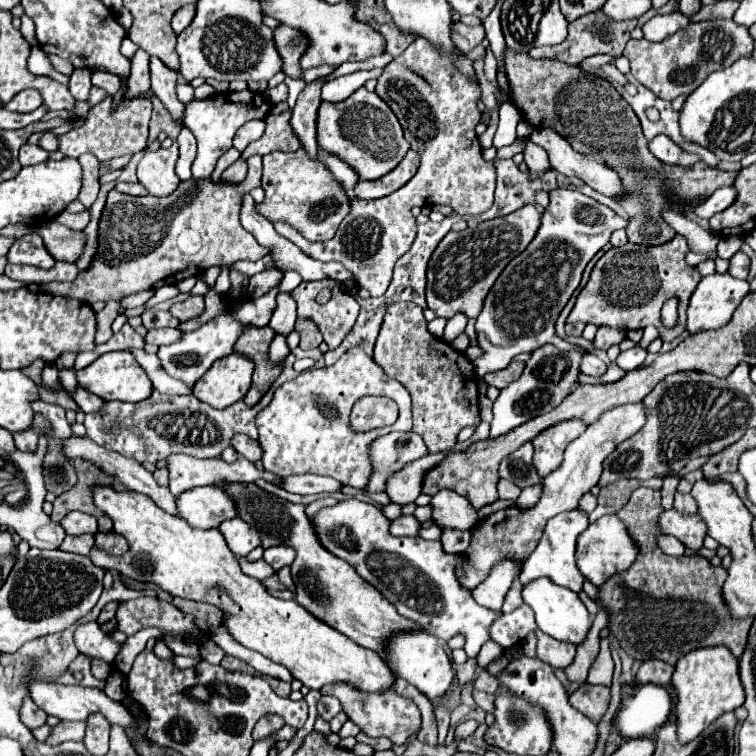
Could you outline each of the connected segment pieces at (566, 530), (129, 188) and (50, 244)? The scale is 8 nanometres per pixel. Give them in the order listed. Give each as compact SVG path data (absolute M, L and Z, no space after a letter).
M580 508L576 510L570 510L570 512L564 512L564 514L558 514L554 516L552 520L548 520L546 528L544 528L544 534L538 542L538 546L534 548L534 552L524 560L524 566L522 566L522 574L520 574L520 580L522 582L530 582L534 578L540 578L540 576L548 576L552 582L556 582L558 586L566 586L574 592L580 592L582 590L582 582L584 582L584 576L580 576L580 570L576 568L576 562L574 562L574 550L576 550L576 540L578 536L588 528L588 514Z
M116 182L116 190L118 192L124 192L124 194L130 194L130 196L144 196L148 194L146 188L138 182Z
M48 222L38 228L38 234L44 240L46 250L56 258L56 260L68 260L74 262L84 248L84 234L74 232L58 222Z

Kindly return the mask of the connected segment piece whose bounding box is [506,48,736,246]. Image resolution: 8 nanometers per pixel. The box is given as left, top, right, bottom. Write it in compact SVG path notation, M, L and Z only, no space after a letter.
M506 48L506 74L516 106L524 112L526 120L536 128L556 128L556 132L562 134L576 152L602 158L610 168L620 172L620 180L624 180L624 188L628 188L632 196L628 196L628 200L618 200L618 204L630 216L626 234L634 244L654 246L676 236L676 232L672 232L672 228L668 228L660 218L660 208L668 206L664 188L672 188L676 200L680 198L680 206L688 206L688 200L700 200L700 196L708 198L714 190L734 184L736 172L708 168L704 162L684 168L666 166L656 160L648 150L648 142L634 110L622 100L610 82L602 82L602 78L582 72L578 66L568 66L560 60L534 60L524 52L520 54Z

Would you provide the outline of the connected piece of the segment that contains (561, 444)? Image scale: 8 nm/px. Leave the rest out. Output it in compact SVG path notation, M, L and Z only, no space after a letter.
M564 420L560 424L554 424L552 428L546 428L532 440L534 444L534 466L538 470L538 476L544 478L552 470L556 470L562 462L564 448L578 438L586 430L586 424L580 424L580 420Z

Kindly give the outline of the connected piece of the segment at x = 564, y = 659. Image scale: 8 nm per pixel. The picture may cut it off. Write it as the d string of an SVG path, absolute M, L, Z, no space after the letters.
M534 630L538 638L538 648L536 648L536 658L542 662L550 664L552 668L566 668L574 656L576 656L576 646L574 644L564 644L562 640L556 640L540 630Z

